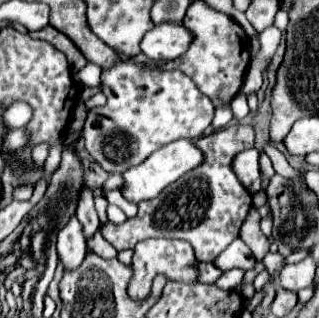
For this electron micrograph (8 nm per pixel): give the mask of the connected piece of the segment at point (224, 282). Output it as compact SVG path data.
M239 268L231 269L222 274L215 284L222 290L232 290L241 283L245 270Z

